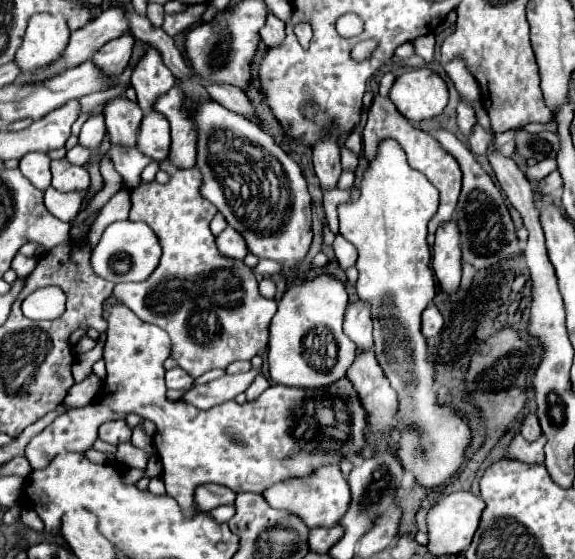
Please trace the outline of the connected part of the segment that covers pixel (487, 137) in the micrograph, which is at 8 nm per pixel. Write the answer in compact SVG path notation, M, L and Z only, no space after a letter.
M473 128L471 136L469 136L469 142L471 142L471 152L473 154L485 154L489 144L493 142L493 134L485 128Z

